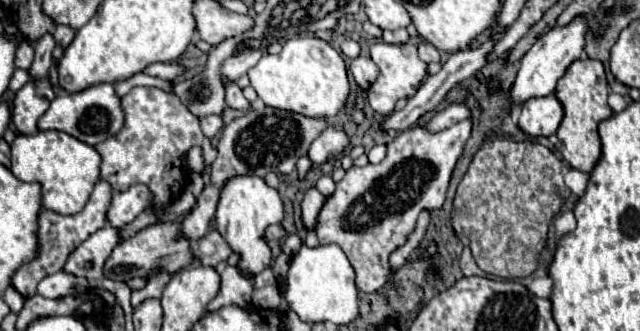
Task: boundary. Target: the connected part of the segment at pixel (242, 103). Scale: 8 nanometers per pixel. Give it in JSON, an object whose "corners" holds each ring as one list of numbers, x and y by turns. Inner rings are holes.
{"corners":[[229,84,227,86,227,94,225,94,225,102,229,108,233,110,249,110,249,100,243,96,241,88,237,84]]}

